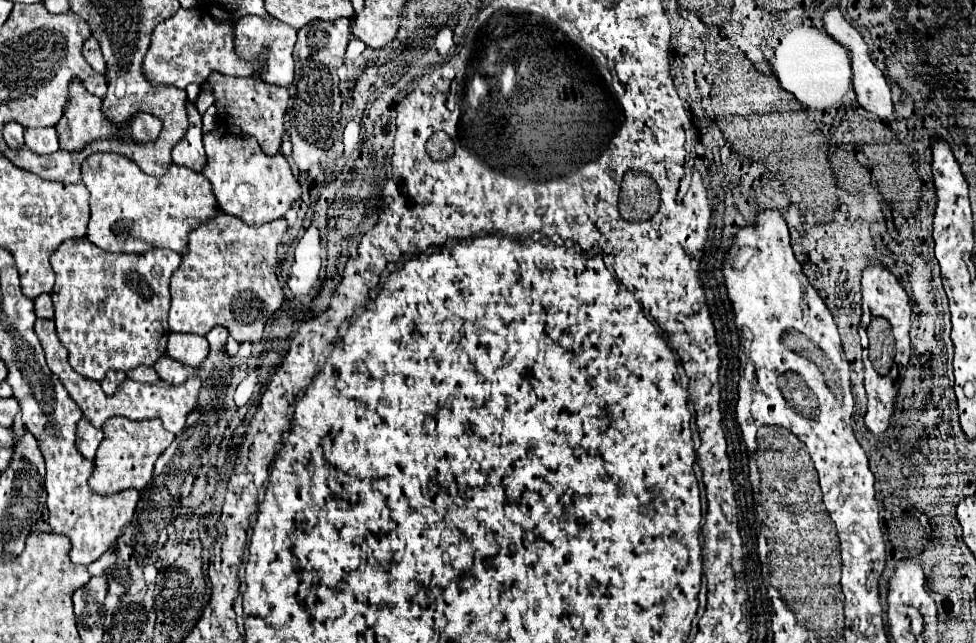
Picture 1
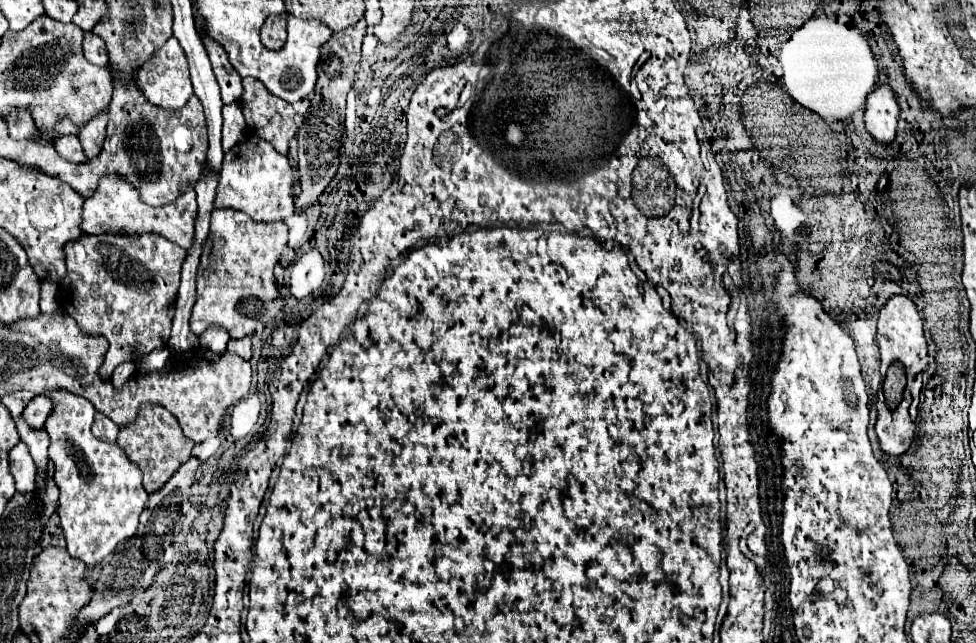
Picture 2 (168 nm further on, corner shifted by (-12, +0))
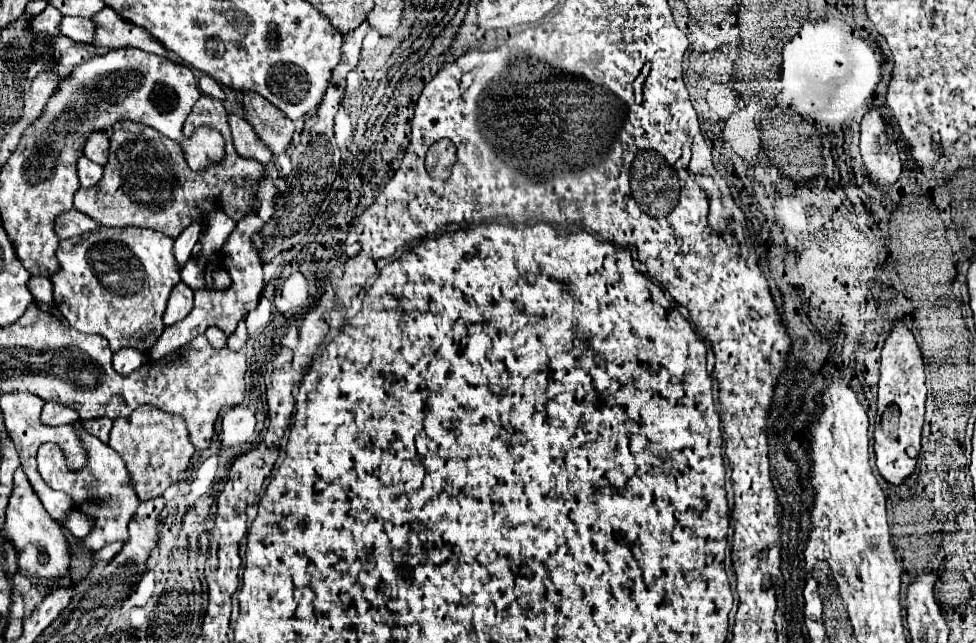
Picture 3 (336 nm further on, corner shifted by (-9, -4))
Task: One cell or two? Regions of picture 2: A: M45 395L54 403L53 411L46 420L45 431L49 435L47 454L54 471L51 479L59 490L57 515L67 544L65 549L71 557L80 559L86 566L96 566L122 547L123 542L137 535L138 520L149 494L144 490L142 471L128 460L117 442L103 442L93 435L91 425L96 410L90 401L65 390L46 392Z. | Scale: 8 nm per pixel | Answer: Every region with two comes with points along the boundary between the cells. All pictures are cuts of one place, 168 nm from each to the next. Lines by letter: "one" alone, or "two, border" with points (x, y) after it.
A: one

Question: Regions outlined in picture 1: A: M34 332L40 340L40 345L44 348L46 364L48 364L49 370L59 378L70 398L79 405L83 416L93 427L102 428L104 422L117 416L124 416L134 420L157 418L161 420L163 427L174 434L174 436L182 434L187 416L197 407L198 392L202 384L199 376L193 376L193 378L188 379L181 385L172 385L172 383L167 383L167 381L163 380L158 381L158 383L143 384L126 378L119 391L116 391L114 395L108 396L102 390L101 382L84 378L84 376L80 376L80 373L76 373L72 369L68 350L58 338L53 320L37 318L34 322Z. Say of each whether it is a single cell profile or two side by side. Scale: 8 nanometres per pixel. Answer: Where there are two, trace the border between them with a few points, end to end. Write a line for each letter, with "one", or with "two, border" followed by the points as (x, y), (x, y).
A: one

